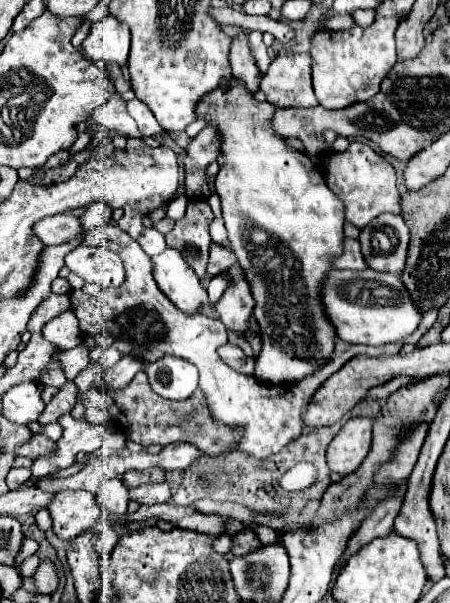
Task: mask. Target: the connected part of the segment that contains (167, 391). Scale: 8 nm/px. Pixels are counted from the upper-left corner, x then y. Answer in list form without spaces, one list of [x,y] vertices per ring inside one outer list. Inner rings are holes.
[[[169,354],[145,366],[145,374],[149,378],[151,388],[159,396],[169,400],[187,400],[197,388],[199,380],[199,372],[193,364],[181,358],[173,358]]]

